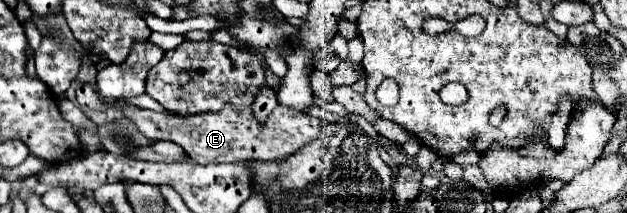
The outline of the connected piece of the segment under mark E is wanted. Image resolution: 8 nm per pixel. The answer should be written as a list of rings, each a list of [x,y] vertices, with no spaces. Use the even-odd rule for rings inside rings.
[[[126,106],[124,108],[126,118],[130,118],[138,130],[148,140],[170,140],[182,146],[188,156],[198,164],[210,164],[210,162],[250,162],[250,160],[282,160],[290,154],[294,154],[298,148],[306,146],[310,140],[314,140],[322,130],[322,120],[310,114],[300,114],[290,108],[276,106],[270,114],[270,120],[262,126],[252,116],[252,108],[246,108],[246,112],[236,114],[230,106],[226,106],[218,114],[198,114],[188,118],[170,116],[164,112],[152,112],[138,106]]]

